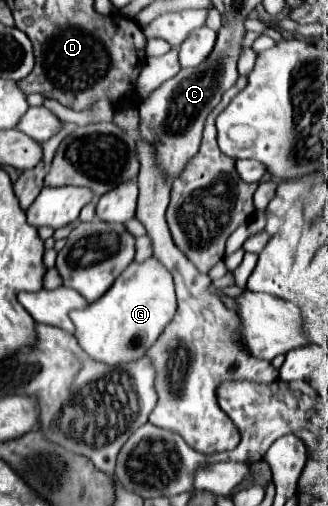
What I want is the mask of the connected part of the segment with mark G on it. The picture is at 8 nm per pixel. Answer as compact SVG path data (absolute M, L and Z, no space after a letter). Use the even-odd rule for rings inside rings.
M148 257L142 263L132 261L122 275L116 277L114 285L106 291L106 295L102 295L102 299L90 303L86 309L72 311L70 319L76 325L74 335L88 357L118 365L144 357L148 347L172 321L176 307L178 303L170 271L156 257Z

